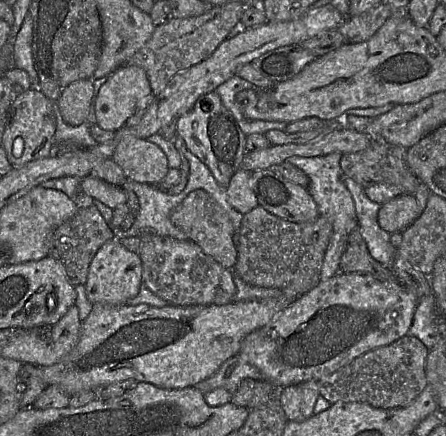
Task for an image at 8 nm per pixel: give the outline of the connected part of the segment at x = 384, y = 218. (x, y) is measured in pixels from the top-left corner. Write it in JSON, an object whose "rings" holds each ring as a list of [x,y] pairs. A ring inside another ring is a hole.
{"rings":[[[402,194],[381,205],[377,214],[379,226],[386,232],[401,233],[418,218],[414,195]]]}

